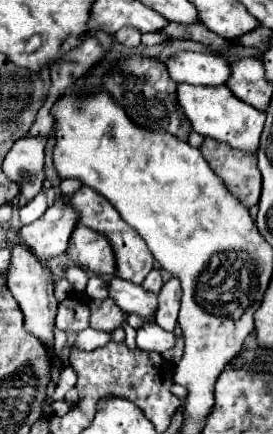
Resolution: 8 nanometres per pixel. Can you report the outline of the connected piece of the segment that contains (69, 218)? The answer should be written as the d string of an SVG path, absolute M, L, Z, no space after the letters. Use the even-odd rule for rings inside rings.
M60 197L40 219L30 225L22 225L16 231L16 243L26 245L36 259L46 263L66 251L68 237L76 223L78 217L74 217L66 197Z

